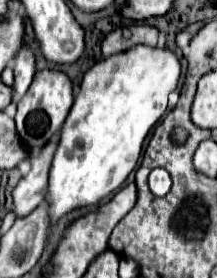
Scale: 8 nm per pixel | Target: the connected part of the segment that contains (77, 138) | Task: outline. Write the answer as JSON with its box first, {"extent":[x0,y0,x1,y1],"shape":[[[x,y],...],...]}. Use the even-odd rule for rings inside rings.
{"extent":[48,45,180,221],"shape":[[[136,45],[126,53],[114,53],[106,59],[100,59],[84,73],[80,93],[76,95],[74,105],[64,121],[60,145],[50,169],[48,197],[52,221],[70,213],[80,205],[98,205],[110,193],[120,189],[128,173],[138,163],[142,143],[148,131],[166,113],[168,95],[178,87],[178,79],[180,79],[180,59],[176,51],[172,51],[170,47],[152,47],[152,45]]]}

